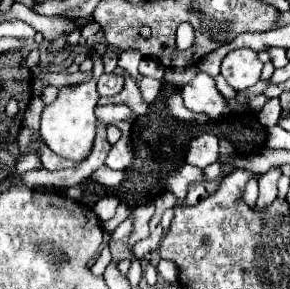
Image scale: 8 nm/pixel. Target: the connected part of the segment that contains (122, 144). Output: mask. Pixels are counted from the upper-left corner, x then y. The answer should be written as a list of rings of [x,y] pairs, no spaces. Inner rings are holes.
[[[122,137],[116,145],[112,145],[104,165],[108,169],[126,169],[130,163],[132,163],[132,147],[128,137]]]

